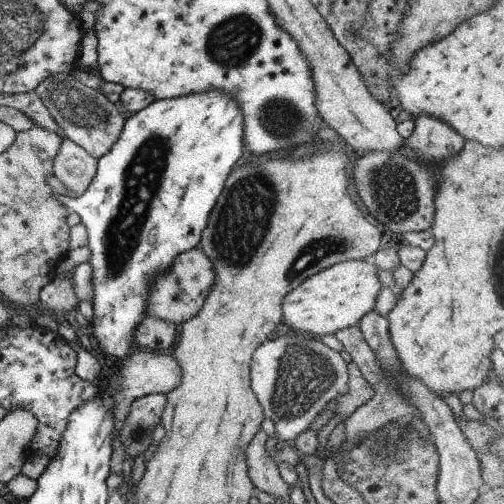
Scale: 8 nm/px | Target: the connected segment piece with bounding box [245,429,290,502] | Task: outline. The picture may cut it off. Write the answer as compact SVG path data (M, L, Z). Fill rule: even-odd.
M260 430L245 451L247 474L258 491L274 494L278 500L290 502L290 488L281 478L277 463L266 452L269 437Z

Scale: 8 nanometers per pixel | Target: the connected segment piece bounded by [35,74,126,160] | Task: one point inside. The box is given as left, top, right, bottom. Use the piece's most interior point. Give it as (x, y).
(86, 117)

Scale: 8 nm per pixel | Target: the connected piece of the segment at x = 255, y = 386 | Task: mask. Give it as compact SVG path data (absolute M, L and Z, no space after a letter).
M289 332L285 336L280 336L276 340L266 340L254 353L251 359L250 365L250 383L251 390L254 392L255 398L258 400L258 403L261 405L263 414L265 418L269 418L276 427L276 436L278 437L278 442L287 442L292 443L296 438L302 433L305 432L312 424L312 421L316 416L325 408L326 404L332 401L336 396L340 398L343 397L348 391L348 368L346 362L343 360L340 353L331 350L328 346L325 346L320 338L314 338L312 335L306 333L296 333Z

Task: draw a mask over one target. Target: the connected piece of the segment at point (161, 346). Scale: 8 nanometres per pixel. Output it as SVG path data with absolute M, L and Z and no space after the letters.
M145 317L135 329L133 340L137 349L162 351L172 347L178 336L179 326L153 317Z

